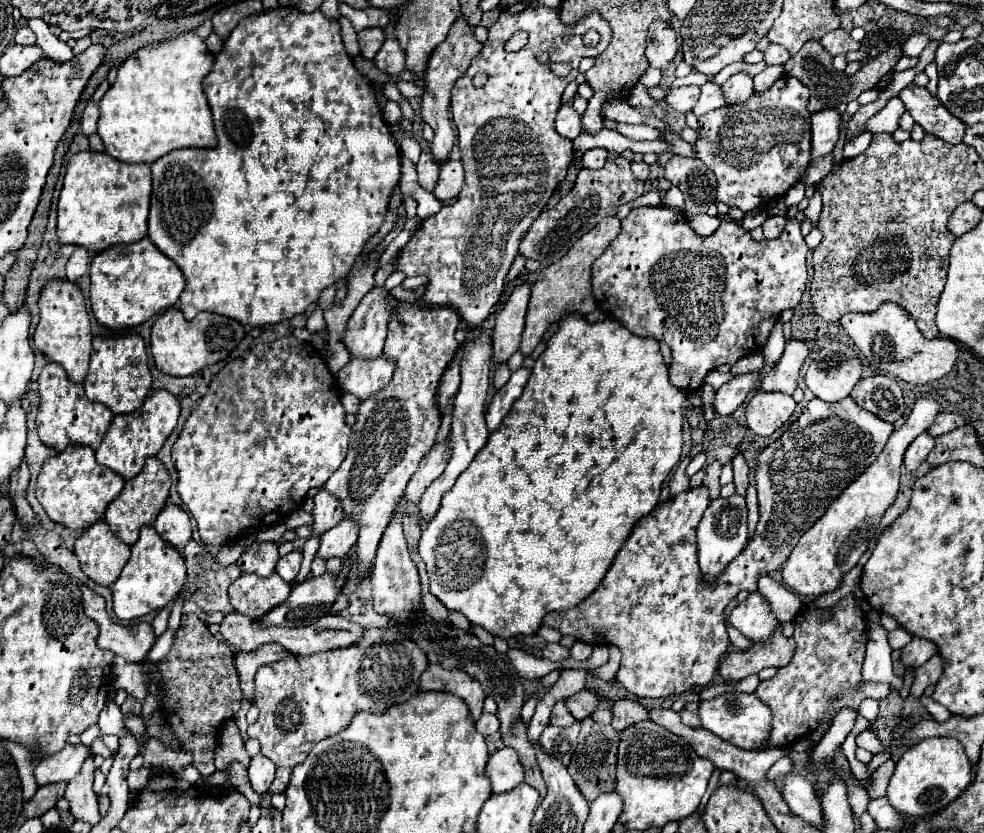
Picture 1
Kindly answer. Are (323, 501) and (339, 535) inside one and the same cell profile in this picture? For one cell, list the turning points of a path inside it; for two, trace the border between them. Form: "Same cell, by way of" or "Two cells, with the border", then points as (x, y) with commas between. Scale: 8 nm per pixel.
Two cells, with the border (322, 535), (324, 535), (328, 530), (331, 530), (334, 526), (337, 526), (342, 521), (342, 518), (345, 518), (345, 516)

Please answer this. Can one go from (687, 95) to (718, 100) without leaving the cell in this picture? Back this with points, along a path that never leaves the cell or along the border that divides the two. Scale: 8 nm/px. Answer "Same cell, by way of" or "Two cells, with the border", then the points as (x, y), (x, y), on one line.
Two cells, with the border (692, 111), (696, 107), (696, 104), (698, 103), (701, 94), (700, 87)

